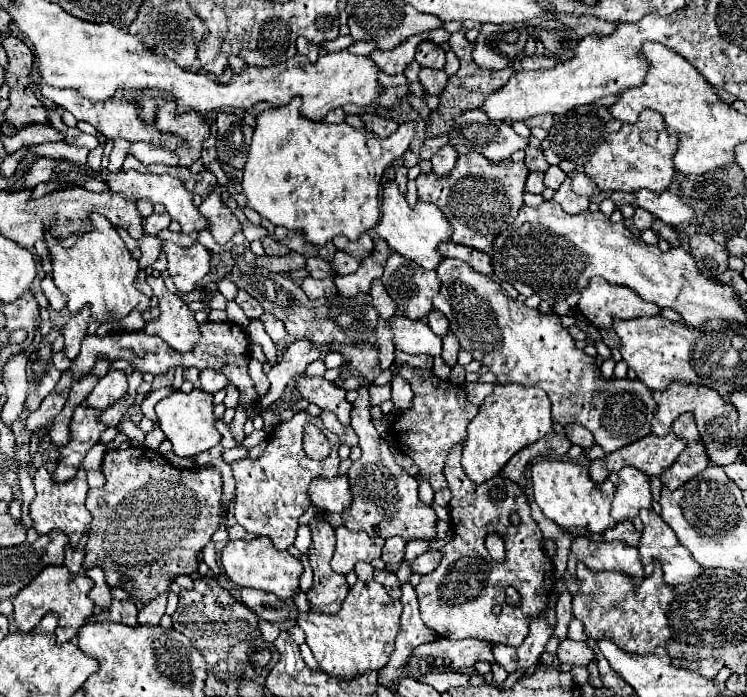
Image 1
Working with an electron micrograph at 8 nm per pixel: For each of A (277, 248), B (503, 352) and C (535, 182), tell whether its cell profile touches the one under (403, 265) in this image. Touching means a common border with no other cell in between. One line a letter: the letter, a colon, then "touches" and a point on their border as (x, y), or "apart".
A: apart
B: touches (438, 289)
C: apart

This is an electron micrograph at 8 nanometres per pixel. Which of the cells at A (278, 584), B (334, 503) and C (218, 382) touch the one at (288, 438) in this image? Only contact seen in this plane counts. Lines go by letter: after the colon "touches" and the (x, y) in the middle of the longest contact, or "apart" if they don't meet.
A: touches (272, 542)
B: touches (310, 485)
C: apart

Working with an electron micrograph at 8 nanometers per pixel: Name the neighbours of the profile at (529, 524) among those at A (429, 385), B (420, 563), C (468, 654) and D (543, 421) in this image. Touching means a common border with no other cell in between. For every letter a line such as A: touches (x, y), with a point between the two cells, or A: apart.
A: touches (446, 461)
B: touches (438, 564)
C: touches (466, 638)
D: touches (468, 475)

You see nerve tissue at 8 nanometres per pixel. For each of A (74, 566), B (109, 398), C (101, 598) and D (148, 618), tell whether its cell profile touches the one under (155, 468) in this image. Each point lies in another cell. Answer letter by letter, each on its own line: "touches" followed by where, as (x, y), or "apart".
A: touches (83, 558)
B: apart
C: touches (103, 573)
D: touches (155, 598)

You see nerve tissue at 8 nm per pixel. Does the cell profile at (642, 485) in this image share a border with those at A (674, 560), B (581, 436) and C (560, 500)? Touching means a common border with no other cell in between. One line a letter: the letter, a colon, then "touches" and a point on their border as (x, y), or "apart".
A: touches (640, 517)
B: apart
C: touches (611, 506)

